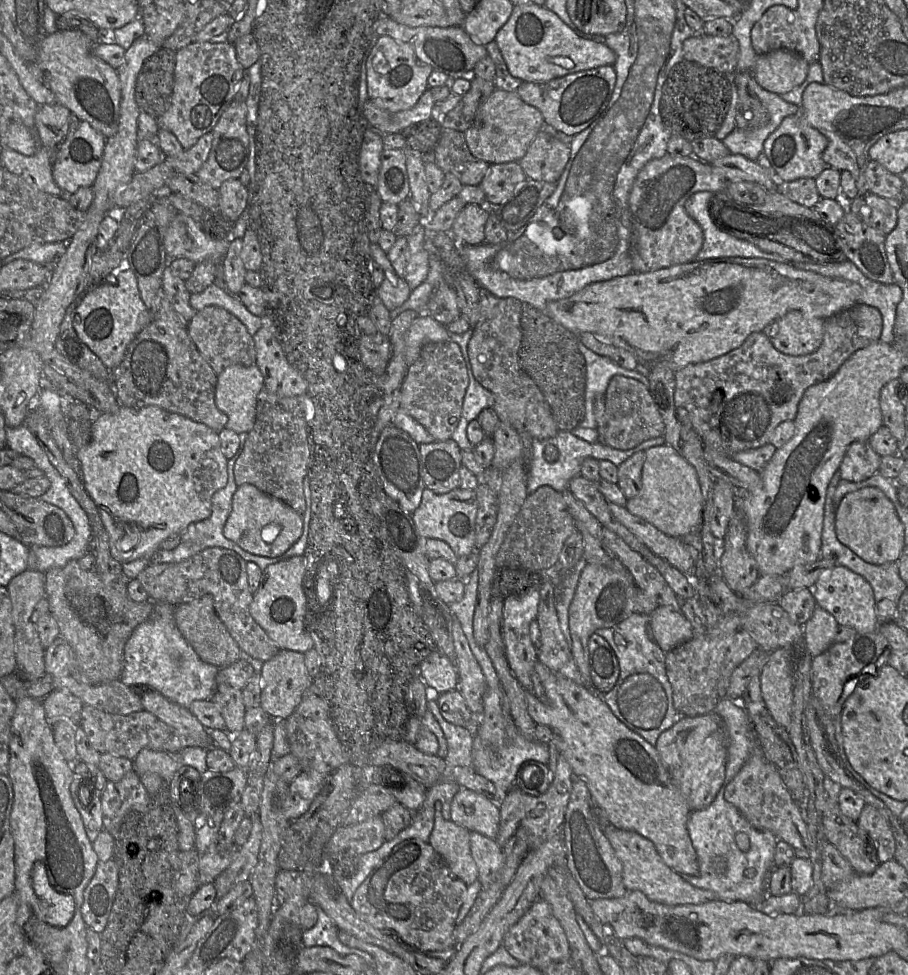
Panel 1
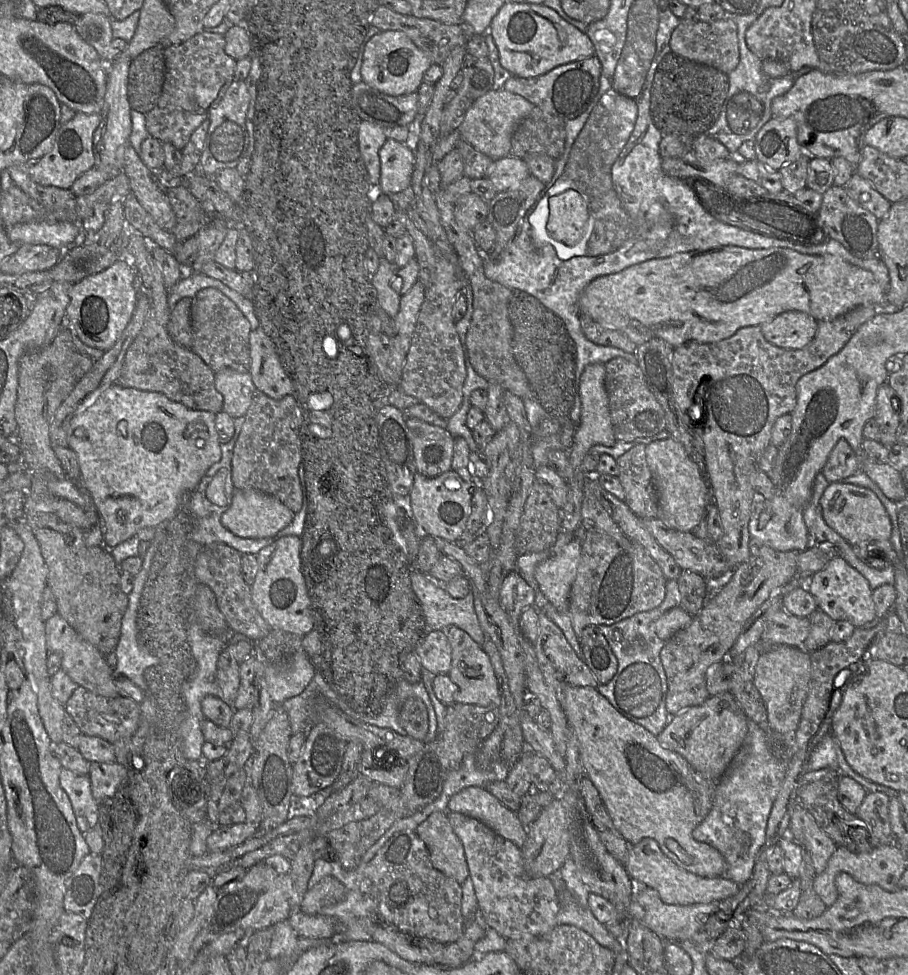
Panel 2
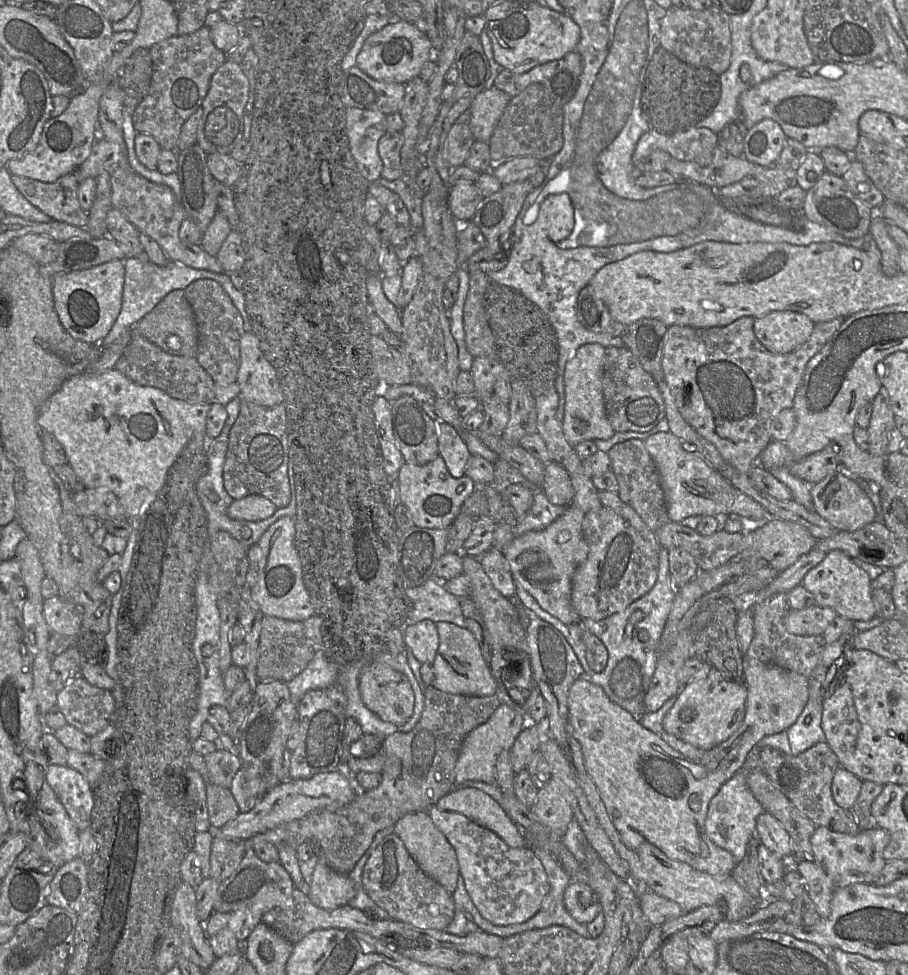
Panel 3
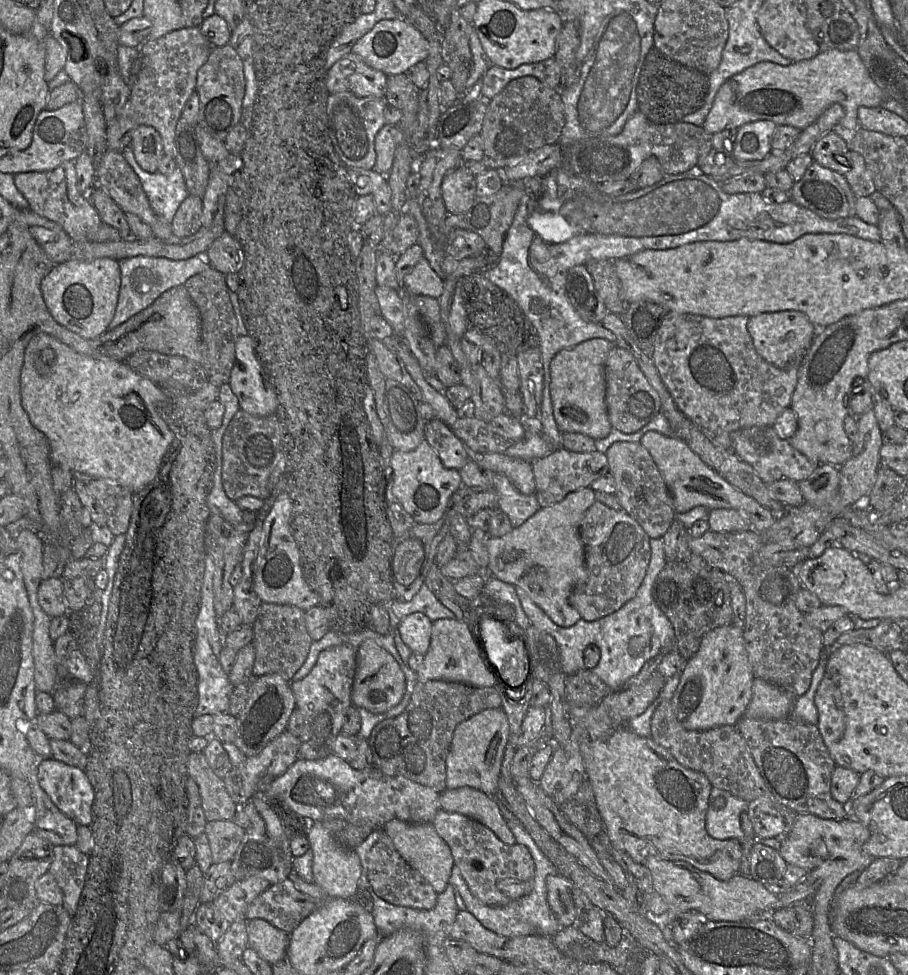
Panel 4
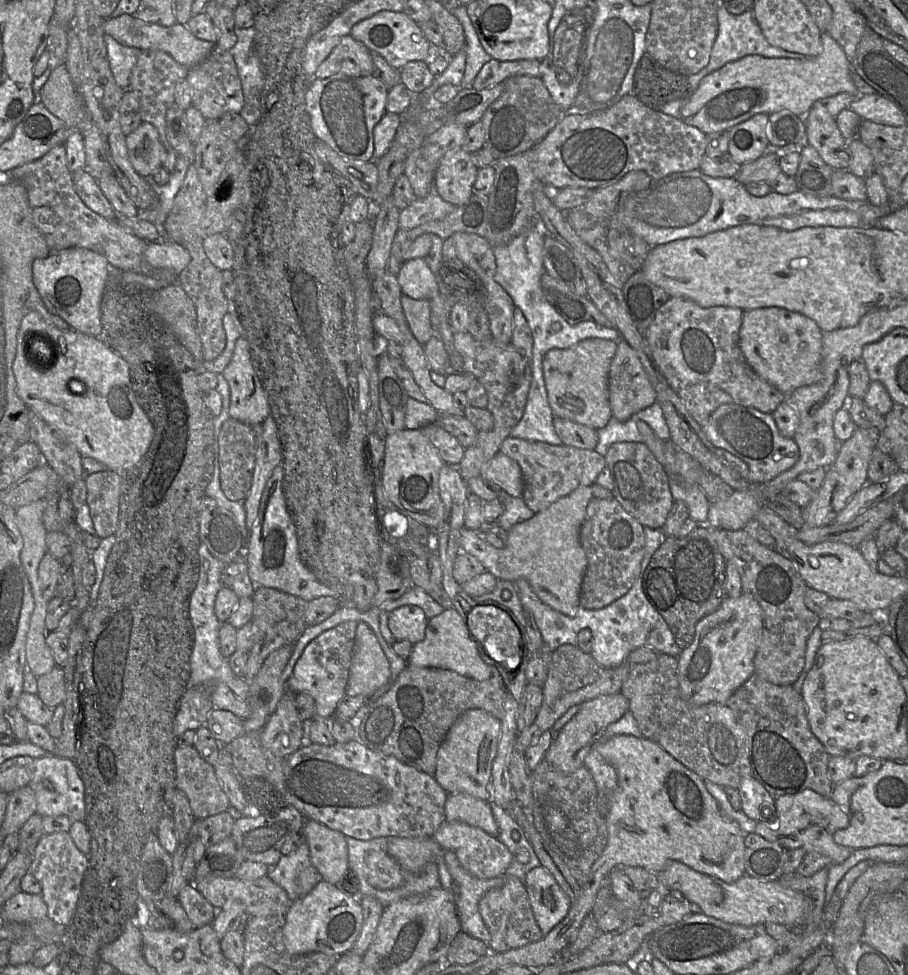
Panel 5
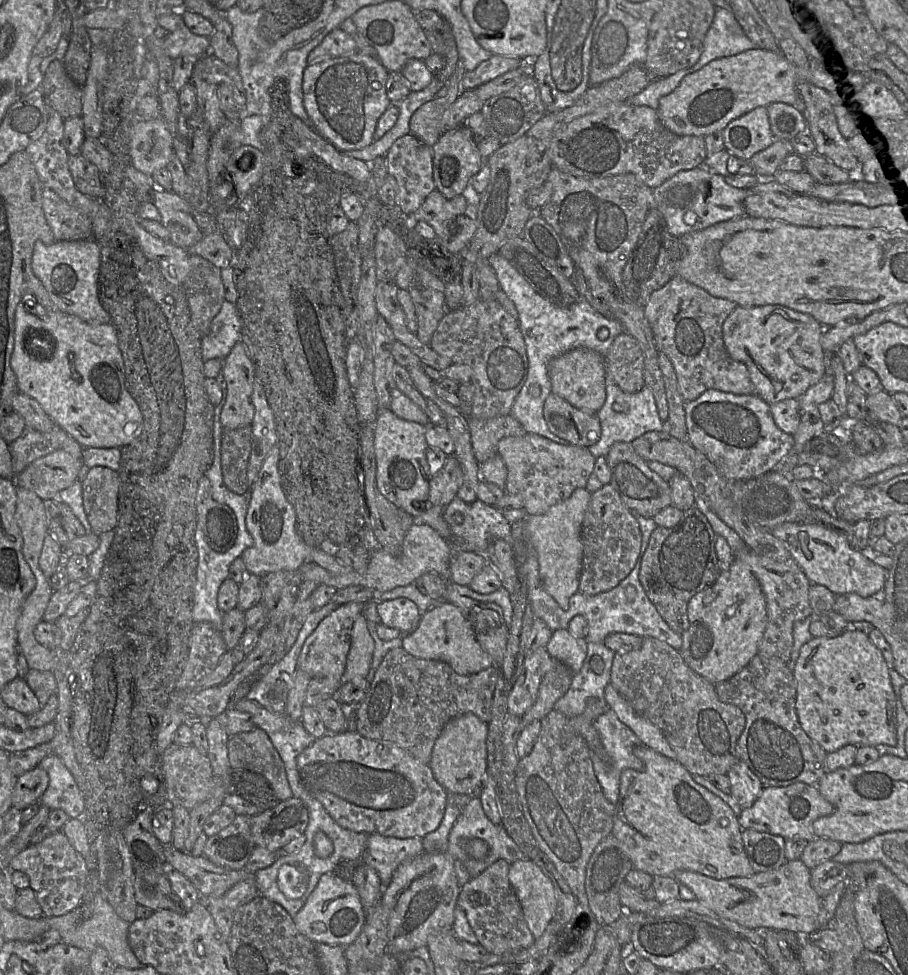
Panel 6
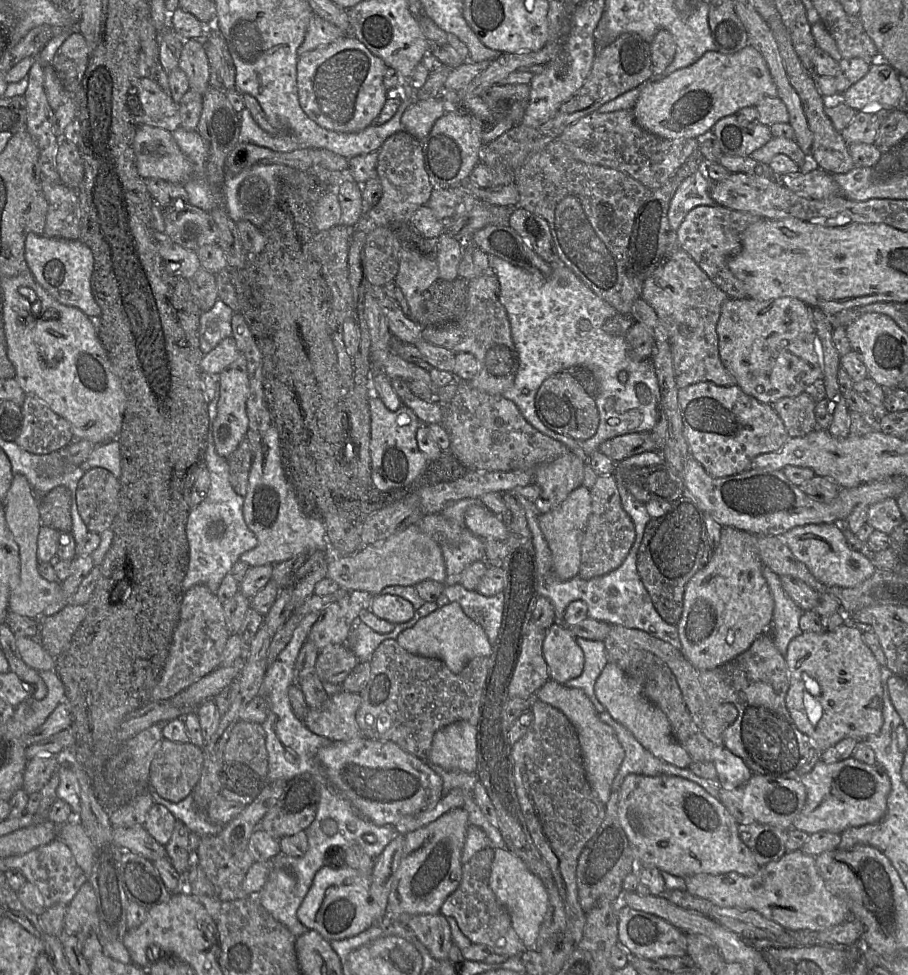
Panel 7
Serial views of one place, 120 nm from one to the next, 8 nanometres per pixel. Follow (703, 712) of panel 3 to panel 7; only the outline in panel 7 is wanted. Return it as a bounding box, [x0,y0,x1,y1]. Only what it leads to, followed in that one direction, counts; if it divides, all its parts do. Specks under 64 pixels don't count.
[677,527,774,670]

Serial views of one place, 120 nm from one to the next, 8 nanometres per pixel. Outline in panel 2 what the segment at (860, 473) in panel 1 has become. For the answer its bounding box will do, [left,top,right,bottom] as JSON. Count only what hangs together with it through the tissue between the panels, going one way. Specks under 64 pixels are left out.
[821,439,861,483]

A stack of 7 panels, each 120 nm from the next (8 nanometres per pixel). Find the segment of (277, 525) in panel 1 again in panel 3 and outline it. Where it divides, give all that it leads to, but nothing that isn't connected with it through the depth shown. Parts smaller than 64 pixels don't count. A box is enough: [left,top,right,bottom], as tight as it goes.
[227,495,277,522]

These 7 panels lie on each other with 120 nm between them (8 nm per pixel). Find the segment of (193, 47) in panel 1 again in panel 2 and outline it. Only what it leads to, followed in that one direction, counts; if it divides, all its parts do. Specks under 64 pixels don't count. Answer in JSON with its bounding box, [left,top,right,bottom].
[145,30,236,150]

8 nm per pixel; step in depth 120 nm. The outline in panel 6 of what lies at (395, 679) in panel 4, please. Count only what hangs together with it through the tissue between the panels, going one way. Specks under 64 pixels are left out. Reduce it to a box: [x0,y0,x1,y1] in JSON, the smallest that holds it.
[342,614,374,682]

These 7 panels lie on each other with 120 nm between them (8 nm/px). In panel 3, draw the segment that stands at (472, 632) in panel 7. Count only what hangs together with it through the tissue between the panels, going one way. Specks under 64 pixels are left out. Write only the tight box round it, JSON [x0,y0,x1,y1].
[431,622,497,696]

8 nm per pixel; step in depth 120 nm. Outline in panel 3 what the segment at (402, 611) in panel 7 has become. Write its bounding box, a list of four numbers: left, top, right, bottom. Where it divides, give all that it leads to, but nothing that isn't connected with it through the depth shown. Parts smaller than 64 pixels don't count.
[403,620,439,664]

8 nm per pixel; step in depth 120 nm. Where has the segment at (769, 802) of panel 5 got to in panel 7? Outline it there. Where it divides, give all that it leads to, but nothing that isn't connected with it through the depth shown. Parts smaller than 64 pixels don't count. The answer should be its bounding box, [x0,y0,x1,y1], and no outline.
[713,747,752,790]

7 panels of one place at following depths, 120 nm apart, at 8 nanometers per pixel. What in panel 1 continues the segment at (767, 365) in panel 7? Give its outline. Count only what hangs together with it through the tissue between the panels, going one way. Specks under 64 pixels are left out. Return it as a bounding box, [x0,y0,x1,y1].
[762,310,825,355]

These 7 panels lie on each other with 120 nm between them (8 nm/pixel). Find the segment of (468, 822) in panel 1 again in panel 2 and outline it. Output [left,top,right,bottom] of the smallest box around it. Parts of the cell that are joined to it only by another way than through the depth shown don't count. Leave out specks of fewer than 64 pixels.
[447,787,527,848]

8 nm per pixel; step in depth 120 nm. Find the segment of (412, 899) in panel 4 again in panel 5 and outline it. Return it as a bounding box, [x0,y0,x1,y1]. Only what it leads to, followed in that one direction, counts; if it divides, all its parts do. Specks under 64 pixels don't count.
[367,851,404,890]

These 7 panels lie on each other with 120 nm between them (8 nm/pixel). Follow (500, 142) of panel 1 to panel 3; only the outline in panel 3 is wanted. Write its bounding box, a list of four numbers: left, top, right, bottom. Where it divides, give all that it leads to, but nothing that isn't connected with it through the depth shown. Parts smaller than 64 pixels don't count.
[470,87,512,143]

